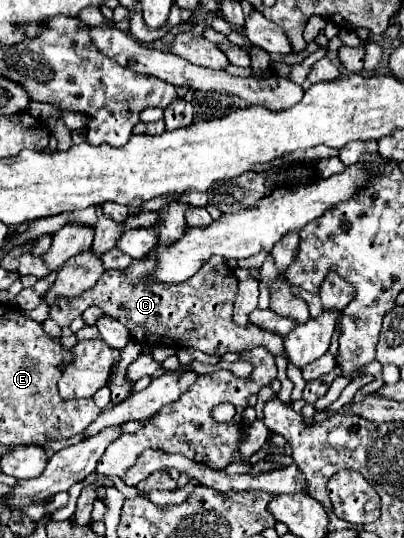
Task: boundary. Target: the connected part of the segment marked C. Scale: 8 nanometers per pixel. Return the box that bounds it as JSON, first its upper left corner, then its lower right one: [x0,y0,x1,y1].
[49,202,285,356]

